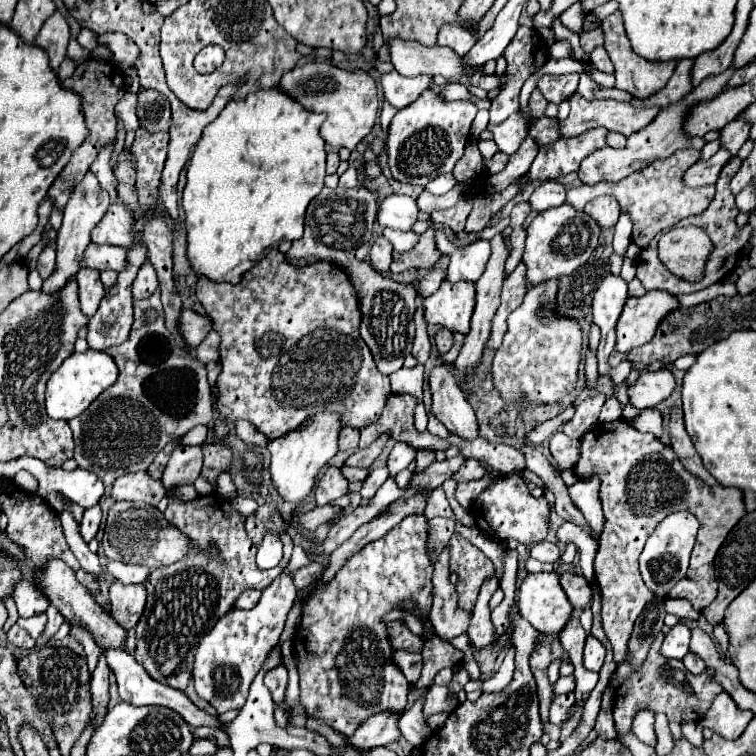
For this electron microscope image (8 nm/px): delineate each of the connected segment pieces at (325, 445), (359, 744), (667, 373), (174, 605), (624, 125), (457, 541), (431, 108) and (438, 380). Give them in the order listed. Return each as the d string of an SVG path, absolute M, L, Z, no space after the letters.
M321 412L321 416L313 416L313 420L307 420L301 428L295 428L293 432L287 432L285 436L271 440L267 444L267 450L271 454L271 464L269 464L271 480L275 490L285 502L297 504L311 494L311 490L315 488L319 470L327 466L327 462L337 454L339 430L341 430L341 424L337 416Z
M389 710L373 714L355 730L355 734L349 740L359 750L389 746L401 738L401 730L397 728L399 718L401 718L401 712L389 712Z
M669 368L647 372L639 376L633 388L629 388L629 400L635 408L655 408L675 390L675 374Z
M199 496L193 502L171 500L163 514L173 526L183 530L197 548L207 548L211 540L221 550L221 560L209 560L207 556L193 552L193 556L187 556L179 564L153 570L145 582L147 604L135 626L135 660L149 672L153 680L177 690L185 690L201 638L213 628L213 624L217 624L221 616L235 608L237 598L247 588L263 590L273 582L275 576L283 572L283 566L292 555L293 542L287 532L282 532L284 557L281 564L261 570L255 562L257 546L249 540L243 526L245 518L221 496Z
M575 92L571 98L571 112L569 112L569 118L563 120L561 124L561 136L563 138L571 138L571 136L579 136L591 128L597 128L597 126L603 126L611 132L619 132L623 136L631 136L633 132L645 128L647 124L651 124L655 120L655 116L659 114L659 108L635 108L631 102L619 102L619 100L585 100L579 92Z
M459 534L449 540L451 550L451 572L457 572L457 594L459 606L471 610L475 606L477 594L485 578L493 574L493 562Z
M431 88L425 90L413 104L399 110L389 126L387 152L389 168L395 180L425 186L435 176L453 172L453 166L463 156L463 148L471 130L477 106L471 100L445 100Z
M441 364L433 368L429 376L431 394L433 394L433 414L435 418L453 434L475 440L479 438L479 426L471 404L465 400L463 392L459 390L449 366Z

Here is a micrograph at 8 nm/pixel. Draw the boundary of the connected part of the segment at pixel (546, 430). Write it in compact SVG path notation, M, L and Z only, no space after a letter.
M575 404L567 406L567 408L563 410L563 414L559 414L557 418L547 420L547 422L539 424L535 430L531 430L531 432L527 434L527 440L529 440L529 442L533 442L533 444L539 444L539 442L547 440L547 438L549 438L553 432L557 432L557 428L559 428L563 422L571 420L571 418L573 418L573 414L575 414Z

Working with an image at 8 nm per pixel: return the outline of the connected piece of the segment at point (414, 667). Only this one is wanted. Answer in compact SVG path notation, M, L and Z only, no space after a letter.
M397 650L395 656L393 656L401 668L401 672L405 674L405 678L415 684L415 680L419 680L421 676L421 668L423 668L423 662L421 662L421 654L411 654L411 652L405 652L405 650Z

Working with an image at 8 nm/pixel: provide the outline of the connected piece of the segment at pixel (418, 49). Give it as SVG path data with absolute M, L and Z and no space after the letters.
M391 40L391 64L401 76L417 76L417 74L429 74L429 76L443 76L451 82L459 82L463 86L479 86L483 90L499 90L501 88L501 76L499 74L483 74L483 66L479 68L467 68L463 62L463 56L459 56L453 48L447 46L423 46L419 42L407 42L407 40Z

